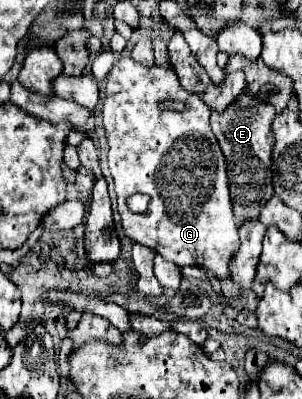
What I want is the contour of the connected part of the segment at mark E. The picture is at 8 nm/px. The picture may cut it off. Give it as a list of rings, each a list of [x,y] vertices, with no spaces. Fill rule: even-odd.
[[[244,92],[224,112],[212,112],[212,132],[216,134],[228,164],[230,196],[238,226],[242,226],[246,220],[258,220],[262,204],[266,204],[266,200],[274,196],[270,170],[270,152],[274,146],[274,134],[270,124],[274,116],[276,112],[270,104],[262,104],[262,100],[256,100],[256,96],[250,96],[248,92]]]

